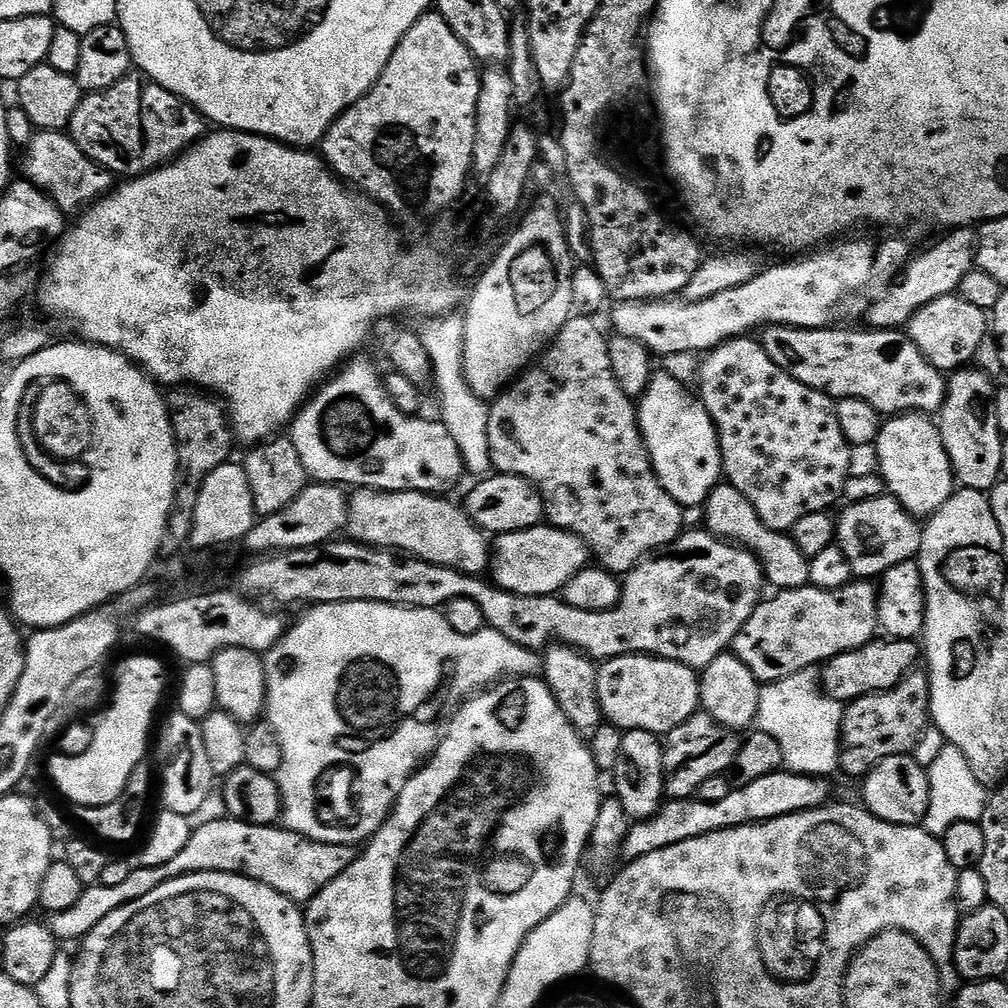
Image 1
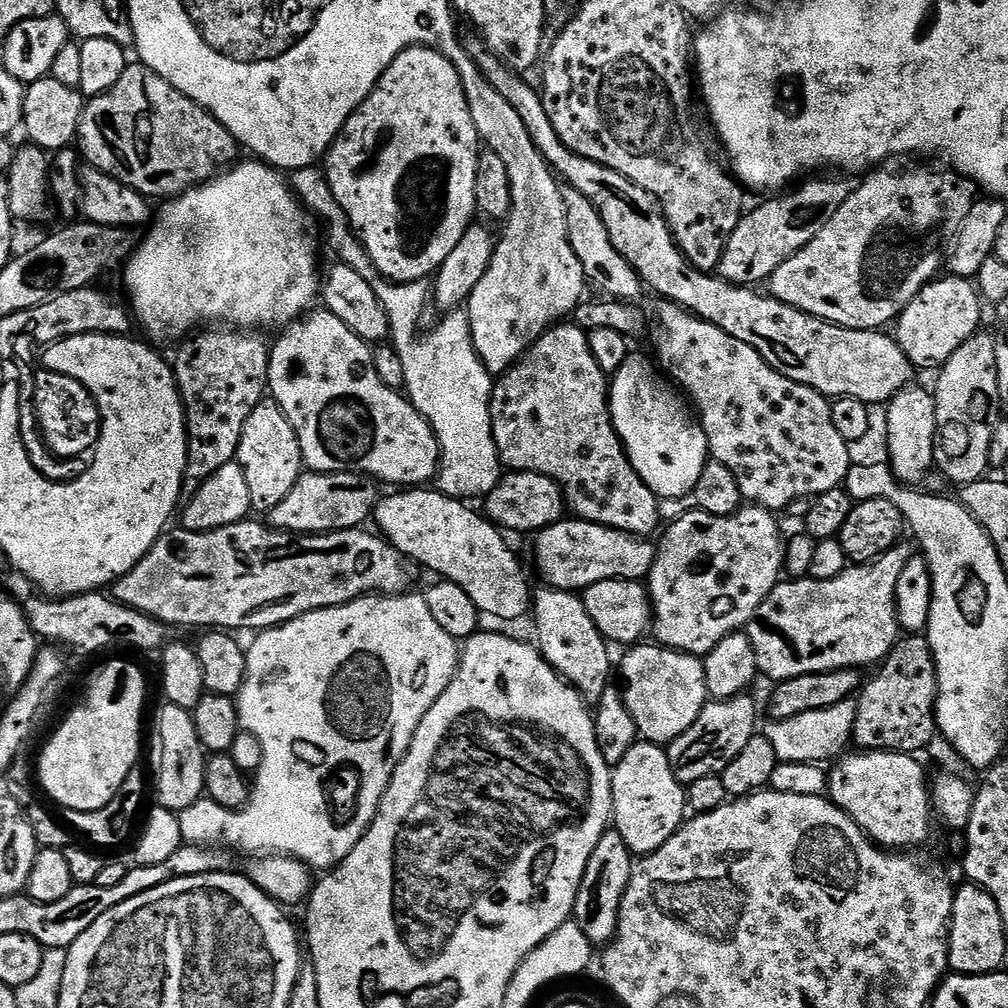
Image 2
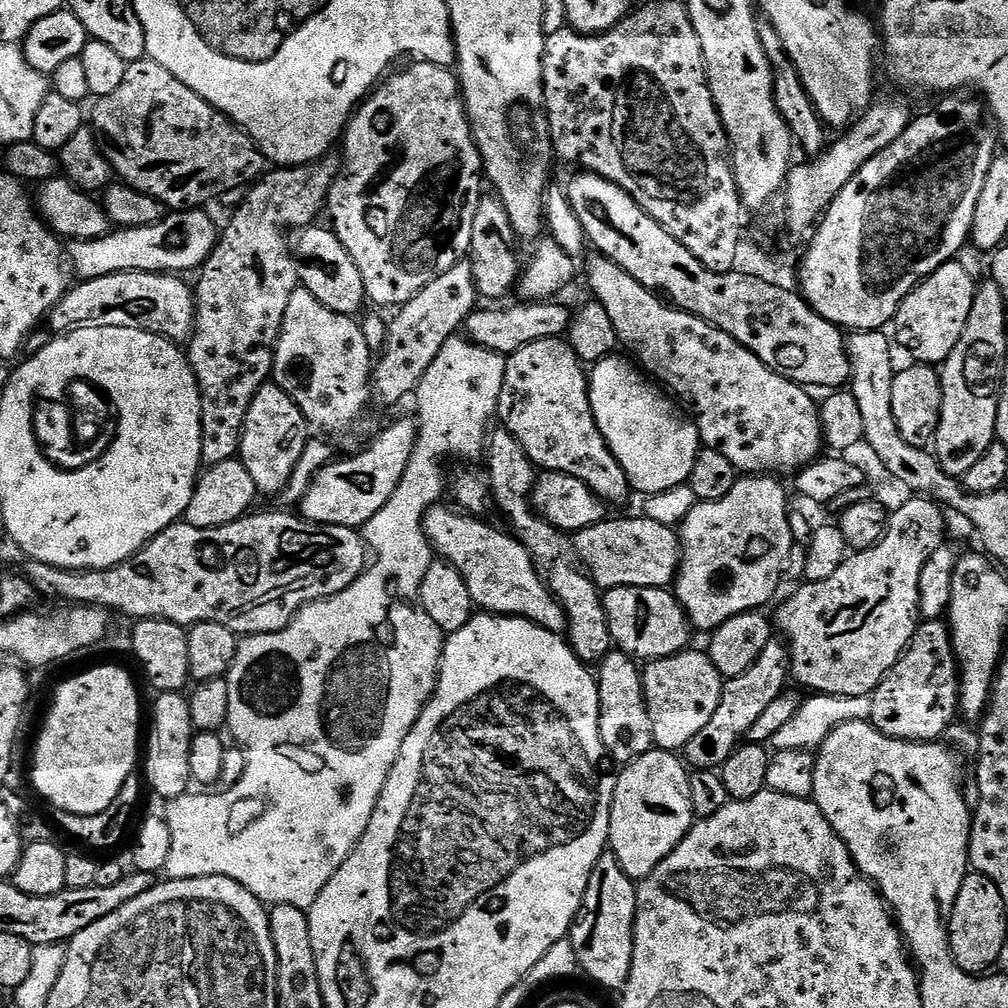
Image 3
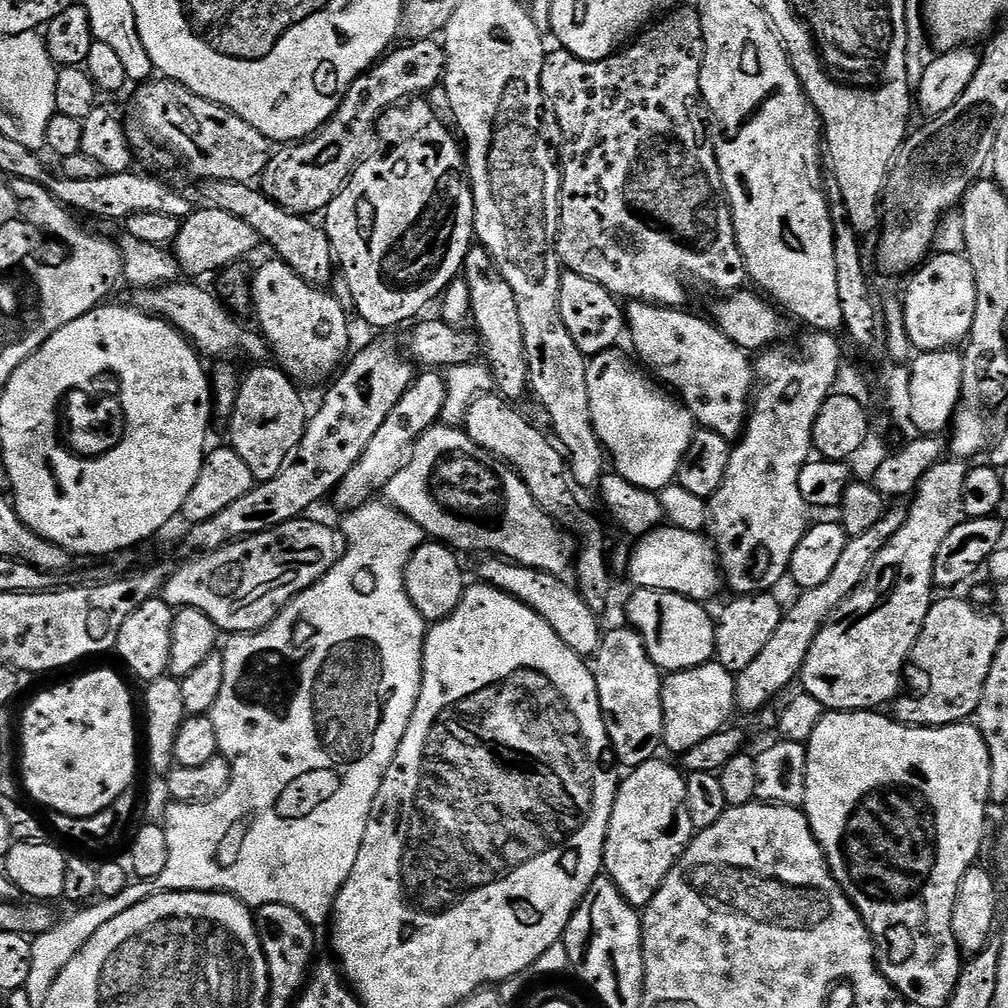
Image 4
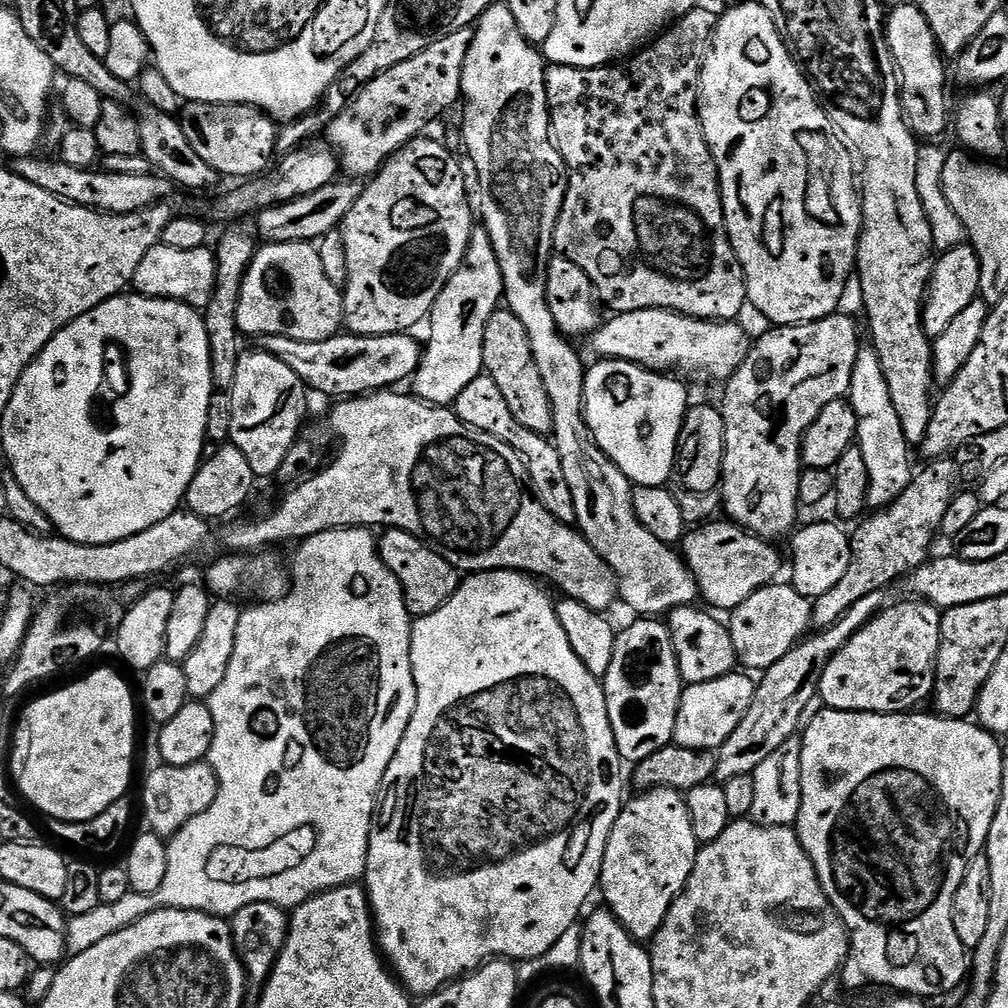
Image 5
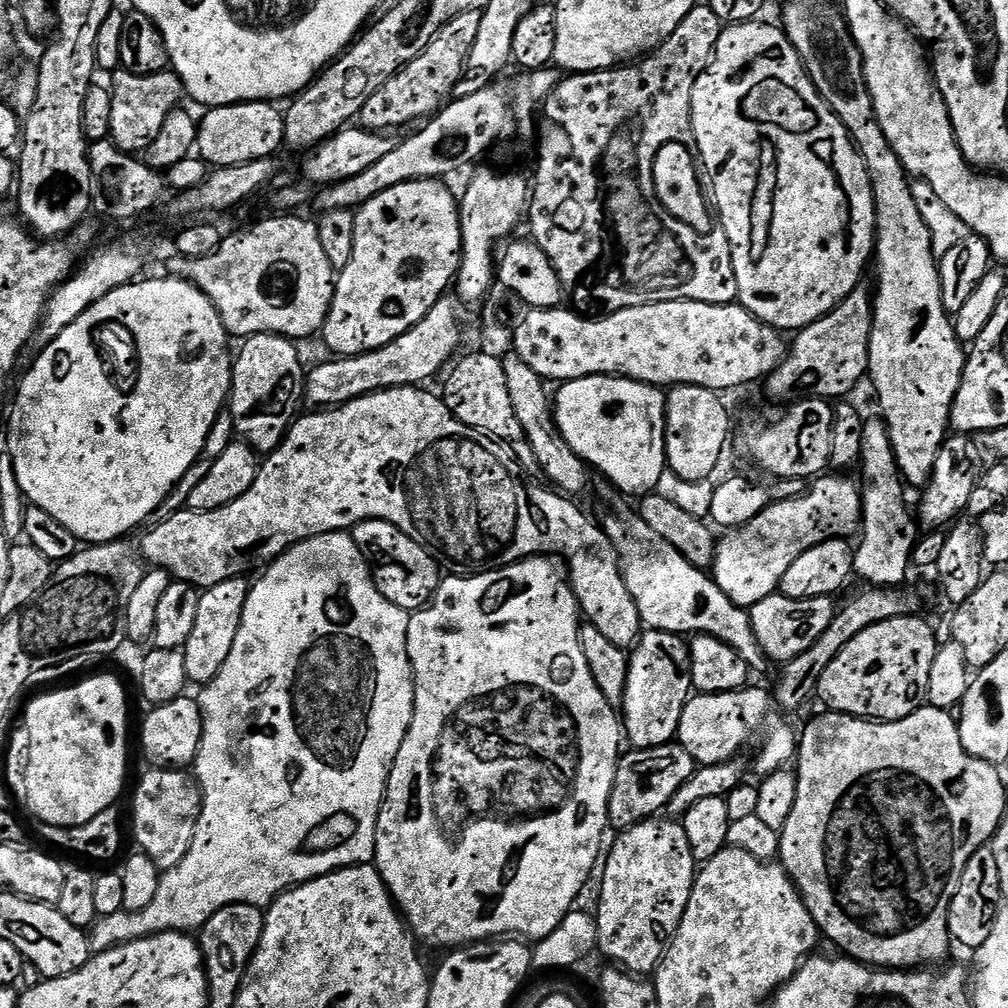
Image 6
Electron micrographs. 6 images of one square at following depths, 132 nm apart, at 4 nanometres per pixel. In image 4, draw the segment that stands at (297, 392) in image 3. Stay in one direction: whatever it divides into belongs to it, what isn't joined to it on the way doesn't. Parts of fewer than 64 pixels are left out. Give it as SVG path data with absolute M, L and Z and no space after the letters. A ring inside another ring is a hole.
M271 259L257 270L256 278L254 276L250 284L259 331L264 333L274 356L281 360L283 371L293 381L301 382L307 376L312 380L331 377L349 355L349 313L344 312L331 291L308 284L283 260Z

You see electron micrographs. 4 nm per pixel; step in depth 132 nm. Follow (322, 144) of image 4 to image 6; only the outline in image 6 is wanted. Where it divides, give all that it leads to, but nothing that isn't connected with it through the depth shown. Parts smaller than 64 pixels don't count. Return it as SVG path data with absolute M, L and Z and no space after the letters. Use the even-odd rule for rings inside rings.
M479 8L466 10L466 14L458 14L458 18L442 26L442 30L432 39L430 46L418 54L418 58L382 82L378 91L366 98L366 106L362 106L358 117L359 123L372 132L388 134L396 130L392 128L415 125L435 116L453 99L458 82L464 77L464 67L474 46L474 38L478 38L478 26L482 26L482 11Z

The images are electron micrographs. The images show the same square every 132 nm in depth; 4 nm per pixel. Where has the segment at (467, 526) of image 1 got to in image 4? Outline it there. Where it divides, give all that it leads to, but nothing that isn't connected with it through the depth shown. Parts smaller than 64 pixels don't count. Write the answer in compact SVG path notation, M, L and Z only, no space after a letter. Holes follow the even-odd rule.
M503 558L485 560L488 561L481 566L479 576L483 583L491 584L493 588L502 590L533 608L552 627L554 634L558 634L558 638L562 638L562 642L570 646L570 650L585 658L595 657L602 639L601 617L583 601L571 583L563 584L565 581L559 576L513 564L512 561Z

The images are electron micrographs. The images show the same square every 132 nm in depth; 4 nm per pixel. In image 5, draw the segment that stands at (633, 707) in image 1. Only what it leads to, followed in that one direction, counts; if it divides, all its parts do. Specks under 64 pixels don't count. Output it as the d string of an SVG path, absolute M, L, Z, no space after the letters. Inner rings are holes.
M734 670L729 676L714 678L714 682L698 682L685 687L680 695L678 718L672 735L675 744L699 752L719 750L722 747L726 738L730 738L730 734L738 730L756 693L757 681L743 674L748 675L743 671Z

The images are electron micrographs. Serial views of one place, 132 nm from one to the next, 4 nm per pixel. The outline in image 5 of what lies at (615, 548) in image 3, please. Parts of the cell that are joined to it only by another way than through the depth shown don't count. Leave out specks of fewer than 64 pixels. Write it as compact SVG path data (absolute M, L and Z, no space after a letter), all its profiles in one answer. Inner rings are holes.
M708 522L689 531L682 541L682 555L688 571L696 580L699 595L705 600L703 603L713 604L708 605L713 609L731 610L779 577L776 575L780 572L780 552L775 543L753 536L737 524L716 523Z

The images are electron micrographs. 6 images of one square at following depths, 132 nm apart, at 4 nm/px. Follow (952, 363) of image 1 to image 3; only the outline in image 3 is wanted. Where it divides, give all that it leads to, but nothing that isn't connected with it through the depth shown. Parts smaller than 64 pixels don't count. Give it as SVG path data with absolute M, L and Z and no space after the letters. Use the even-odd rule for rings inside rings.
M956 262L934 270L934 274L922 280L896 311L895 343L899 347L901 344L917 364L943 365L944 360L950 358L954 346L958 346L962 330L966 330L966 318L970 318L970 306L974 306L977 287L978 284L971 281L966 270Z

